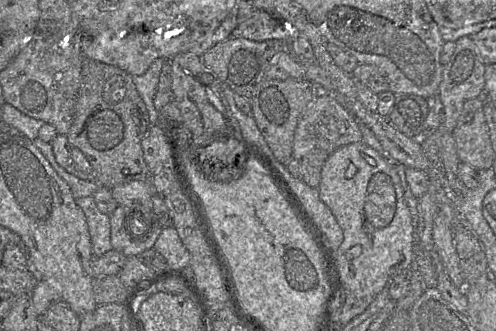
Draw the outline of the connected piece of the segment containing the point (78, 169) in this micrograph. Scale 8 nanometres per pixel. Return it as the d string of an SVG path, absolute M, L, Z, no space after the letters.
M57 134L51 145L58 164L68 173L83 180L95 181L94 170L87 158L78 148L70 144L67 136Z

